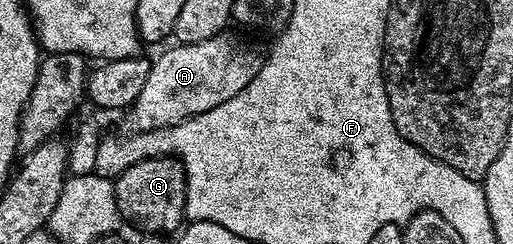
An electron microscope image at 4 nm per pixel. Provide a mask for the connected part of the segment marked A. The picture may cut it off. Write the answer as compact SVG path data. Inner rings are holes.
M222 34L194 44L174 43L161 57L154 59L143 90L127 109L130 129L147 132L150 128L167 128L181 120L190 120L201 112L211 110L227 98L235 98L250 78L259 74L263 63L257 53L237 36Z

